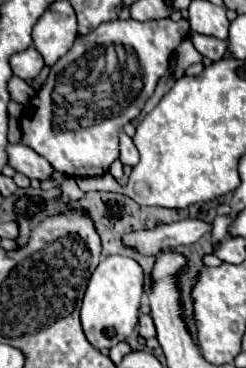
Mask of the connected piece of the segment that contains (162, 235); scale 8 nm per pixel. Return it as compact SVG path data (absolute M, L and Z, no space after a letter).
M186 218L172 224L162 224L154 230L126 234L124 242L142 254L158 254L166 246L194 244L200 236L208 232L212 232L212 224L198 218Z

